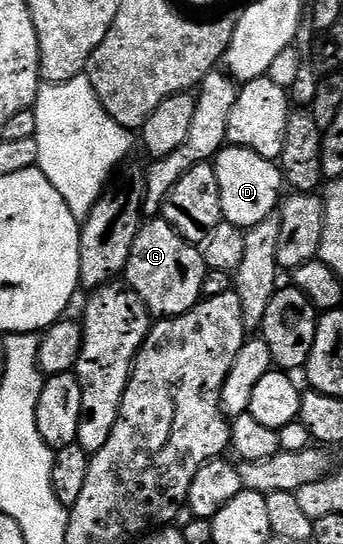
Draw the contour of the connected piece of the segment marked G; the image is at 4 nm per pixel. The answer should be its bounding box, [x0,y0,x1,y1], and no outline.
[125,218,207,318]

